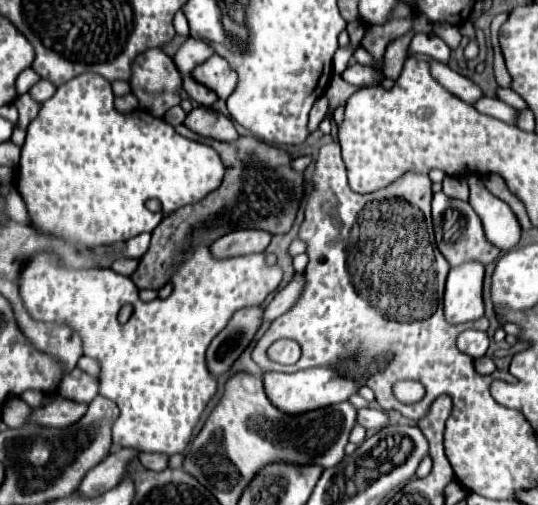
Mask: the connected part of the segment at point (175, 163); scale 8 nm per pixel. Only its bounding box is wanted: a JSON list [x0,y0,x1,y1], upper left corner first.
[16,73,224,249]

